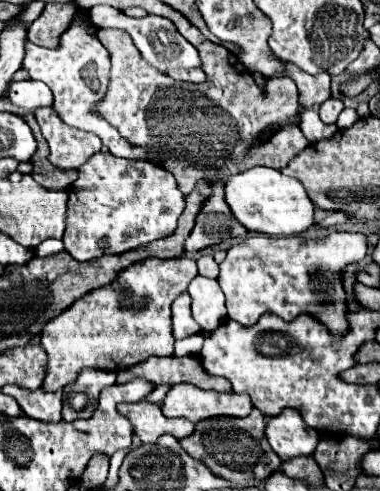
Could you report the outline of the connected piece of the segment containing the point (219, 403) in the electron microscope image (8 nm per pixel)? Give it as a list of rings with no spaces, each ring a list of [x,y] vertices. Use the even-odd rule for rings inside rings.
[[[191,383],[173,385],[161,403],[161,411],[165,411],[167,417],[185,417],[193,423],[217,415],[247,417],[251,409],[253,403],[245,393],[205,391]]]

